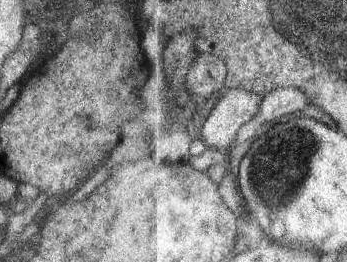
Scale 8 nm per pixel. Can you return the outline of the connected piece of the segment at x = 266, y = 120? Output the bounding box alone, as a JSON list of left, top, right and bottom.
[256,86,310,129]

